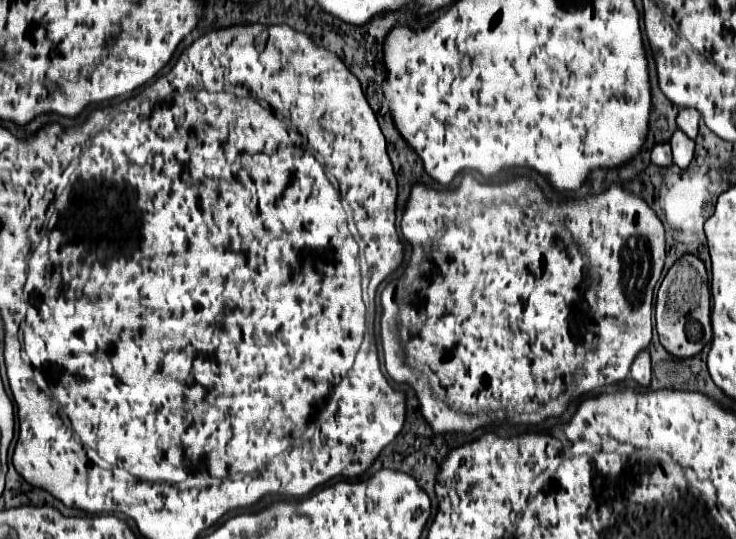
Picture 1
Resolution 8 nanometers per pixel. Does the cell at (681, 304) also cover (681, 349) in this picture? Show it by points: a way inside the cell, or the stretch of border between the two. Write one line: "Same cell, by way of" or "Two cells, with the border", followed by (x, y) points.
Same cell, by way of (668, 327), (677, 353), (682, 351)

